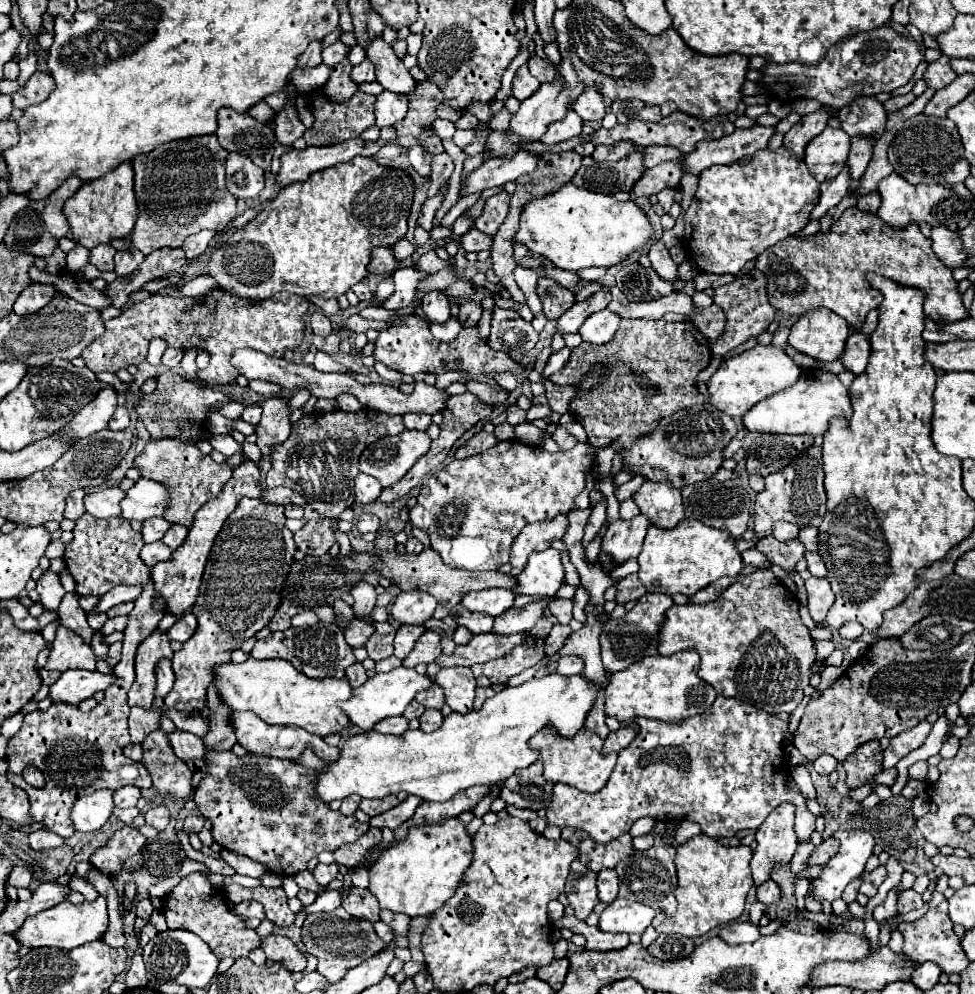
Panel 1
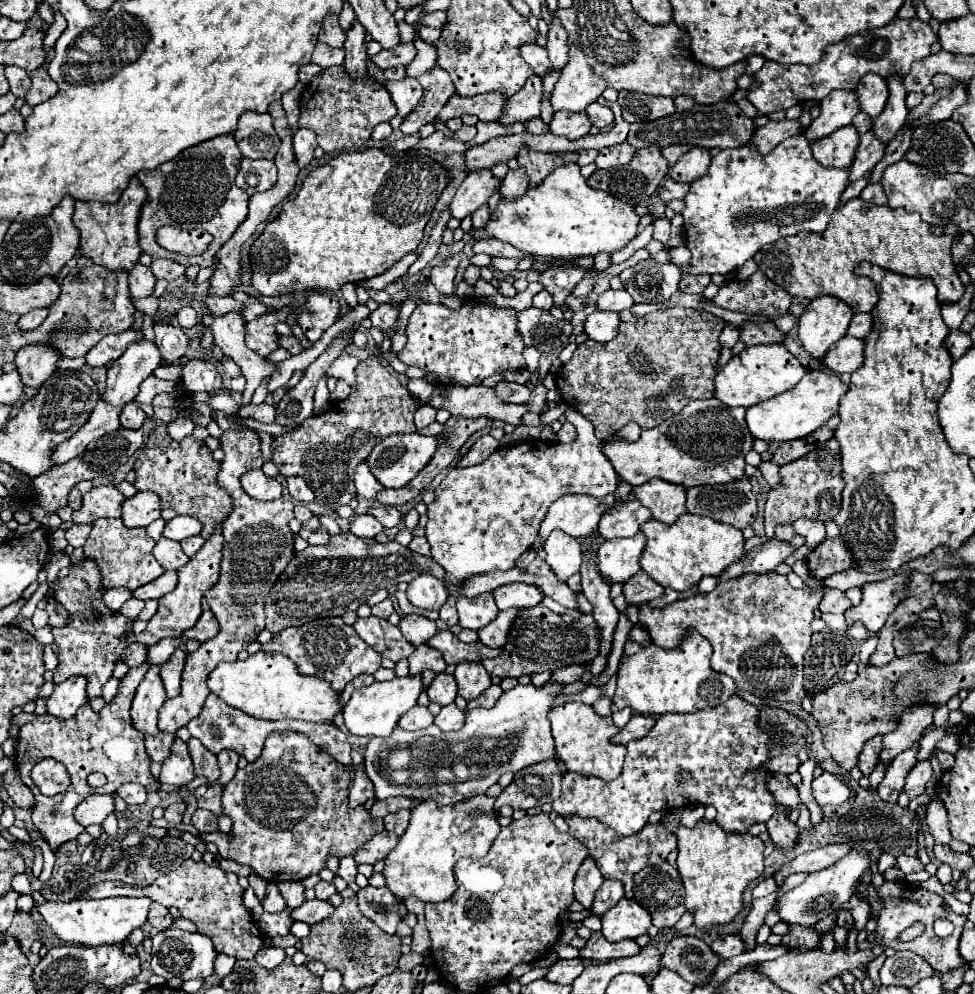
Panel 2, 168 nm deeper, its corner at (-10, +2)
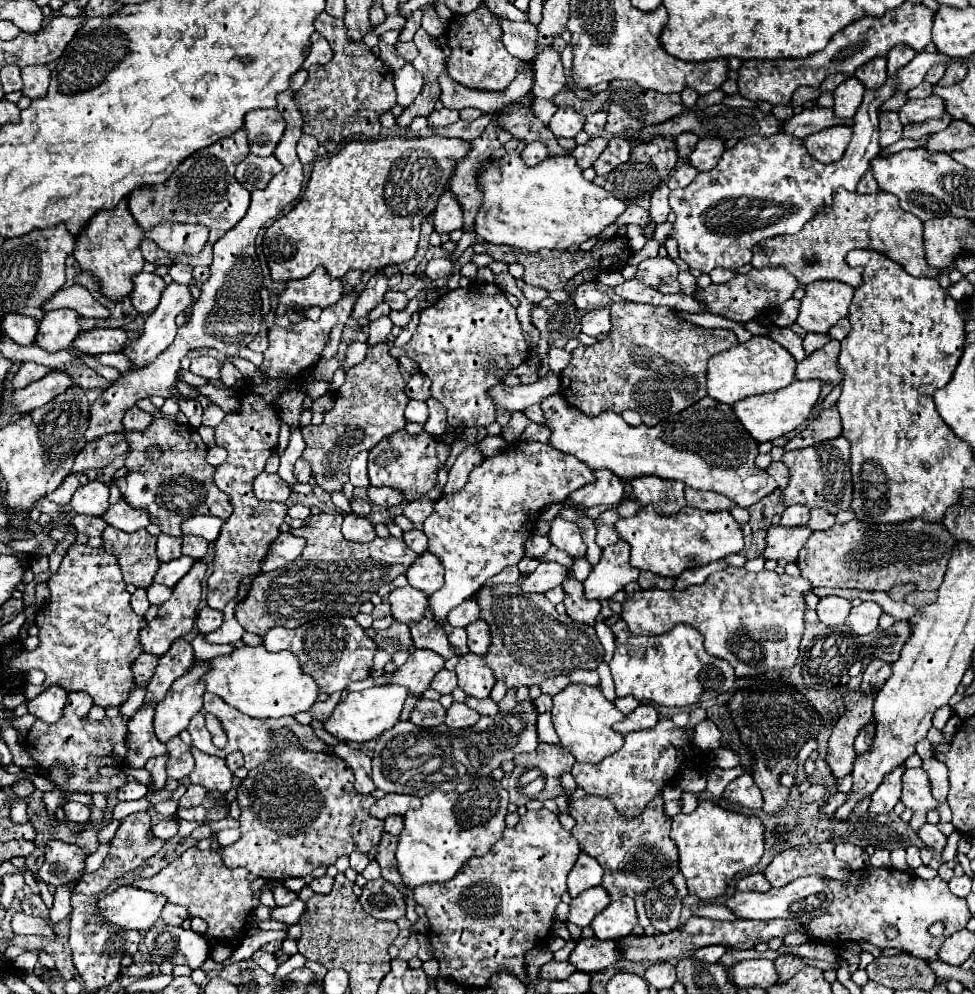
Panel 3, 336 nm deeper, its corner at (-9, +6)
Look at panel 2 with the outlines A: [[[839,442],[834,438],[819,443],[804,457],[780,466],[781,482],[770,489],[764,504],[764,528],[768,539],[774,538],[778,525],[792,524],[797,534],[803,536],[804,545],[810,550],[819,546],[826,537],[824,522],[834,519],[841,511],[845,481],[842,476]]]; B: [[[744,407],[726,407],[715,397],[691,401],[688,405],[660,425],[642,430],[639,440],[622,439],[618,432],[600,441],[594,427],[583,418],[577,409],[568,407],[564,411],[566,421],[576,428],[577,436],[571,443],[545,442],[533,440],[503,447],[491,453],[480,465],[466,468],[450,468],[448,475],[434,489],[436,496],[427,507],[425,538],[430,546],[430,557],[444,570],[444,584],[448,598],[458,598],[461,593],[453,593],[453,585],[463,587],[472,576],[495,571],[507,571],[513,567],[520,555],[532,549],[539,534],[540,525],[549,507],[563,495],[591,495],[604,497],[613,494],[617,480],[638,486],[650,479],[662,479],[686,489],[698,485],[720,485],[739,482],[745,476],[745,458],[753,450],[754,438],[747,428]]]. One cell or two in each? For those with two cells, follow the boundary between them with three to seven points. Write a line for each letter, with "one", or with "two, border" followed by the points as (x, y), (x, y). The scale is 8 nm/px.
A: two, border (823, 522), (817, 519), (799, 517), (791, 523)
B: two, border (602, 441), (602, 454), (614, 469), (617, 479)

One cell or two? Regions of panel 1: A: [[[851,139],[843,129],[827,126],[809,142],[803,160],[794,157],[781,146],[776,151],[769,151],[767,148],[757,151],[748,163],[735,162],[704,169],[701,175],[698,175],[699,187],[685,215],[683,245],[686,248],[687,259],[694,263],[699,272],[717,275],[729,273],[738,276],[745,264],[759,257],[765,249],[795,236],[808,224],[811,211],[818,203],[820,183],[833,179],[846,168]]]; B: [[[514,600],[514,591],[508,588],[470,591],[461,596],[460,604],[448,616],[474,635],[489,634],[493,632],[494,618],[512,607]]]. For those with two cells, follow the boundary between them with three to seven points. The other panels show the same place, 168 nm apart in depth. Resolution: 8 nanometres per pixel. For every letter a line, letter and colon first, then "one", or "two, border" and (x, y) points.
A: two, border (801, 160), (806, 165), (808, 172), (819, 184)
B: two, border (459, 604), (471, 612), (485, 612), (494, 617)

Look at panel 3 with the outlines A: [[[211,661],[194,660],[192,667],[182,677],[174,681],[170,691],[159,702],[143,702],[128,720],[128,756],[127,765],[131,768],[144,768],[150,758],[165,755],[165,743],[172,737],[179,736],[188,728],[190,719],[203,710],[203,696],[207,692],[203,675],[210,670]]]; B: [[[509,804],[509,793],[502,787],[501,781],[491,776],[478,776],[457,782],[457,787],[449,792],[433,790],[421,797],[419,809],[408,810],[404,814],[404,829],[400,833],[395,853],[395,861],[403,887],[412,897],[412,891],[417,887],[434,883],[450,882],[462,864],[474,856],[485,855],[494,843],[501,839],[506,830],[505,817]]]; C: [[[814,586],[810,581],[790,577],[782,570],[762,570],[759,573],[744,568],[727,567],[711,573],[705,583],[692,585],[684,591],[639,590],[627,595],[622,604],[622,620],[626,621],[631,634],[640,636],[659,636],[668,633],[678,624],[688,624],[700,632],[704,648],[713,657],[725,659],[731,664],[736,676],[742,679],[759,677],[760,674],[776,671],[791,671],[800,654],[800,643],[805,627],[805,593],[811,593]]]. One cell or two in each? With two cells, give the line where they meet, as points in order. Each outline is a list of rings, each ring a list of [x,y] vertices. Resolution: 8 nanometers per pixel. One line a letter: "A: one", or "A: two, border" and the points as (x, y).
A: two, border (157, 702), (152, 717), (153, 732), (164, 744)
B: one
C: one

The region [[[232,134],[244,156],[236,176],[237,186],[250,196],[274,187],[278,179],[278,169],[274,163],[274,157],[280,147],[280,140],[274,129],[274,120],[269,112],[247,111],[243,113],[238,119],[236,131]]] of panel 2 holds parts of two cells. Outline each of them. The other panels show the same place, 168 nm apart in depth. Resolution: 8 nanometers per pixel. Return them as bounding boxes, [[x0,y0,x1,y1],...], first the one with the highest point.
[[232,111,280,160],[236,157,278,196]]

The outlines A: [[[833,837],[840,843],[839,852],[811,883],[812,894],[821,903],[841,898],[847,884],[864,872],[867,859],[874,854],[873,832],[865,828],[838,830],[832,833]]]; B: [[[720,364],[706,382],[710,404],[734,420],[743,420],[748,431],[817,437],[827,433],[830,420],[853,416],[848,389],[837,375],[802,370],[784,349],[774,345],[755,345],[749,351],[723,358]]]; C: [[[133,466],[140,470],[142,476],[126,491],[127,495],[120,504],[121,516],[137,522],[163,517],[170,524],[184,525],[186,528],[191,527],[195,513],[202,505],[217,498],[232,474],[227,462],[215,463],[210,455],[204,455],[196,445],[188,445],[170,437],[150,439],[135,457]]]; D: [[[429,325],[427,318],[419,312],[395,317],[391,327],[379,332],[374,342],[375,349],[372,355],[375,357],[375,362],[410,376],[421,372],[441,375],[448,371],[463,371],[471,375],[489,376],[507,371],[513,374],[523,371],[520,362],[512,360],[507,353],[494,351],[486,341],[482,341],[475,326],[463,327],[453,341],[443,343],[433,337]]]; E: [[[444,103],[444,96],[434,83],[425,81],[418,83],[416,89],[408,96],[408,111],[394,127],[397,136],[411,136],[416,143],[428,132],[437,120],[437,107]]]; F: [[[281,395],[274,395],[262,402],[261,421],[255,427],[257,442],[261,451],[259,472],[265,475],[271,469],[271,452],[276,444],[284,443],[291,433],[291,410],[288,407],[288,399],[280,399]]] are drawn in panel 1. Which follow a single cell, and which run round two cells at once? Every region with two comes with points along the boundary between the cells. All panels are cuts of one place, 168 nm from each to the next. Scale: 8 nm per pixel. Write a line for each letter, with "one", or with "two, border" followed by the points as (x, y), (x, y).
A: one
B: two, border (802, 370), (798, 379), (793, 384), (783, 391), (766, 396), (756, 403), (741, 419)
C: two, border (141, 476), (160, 480), (167, 486), (169, 499), (167, 507), (162, 514), (163, 516)
D: one
E: one
F: one

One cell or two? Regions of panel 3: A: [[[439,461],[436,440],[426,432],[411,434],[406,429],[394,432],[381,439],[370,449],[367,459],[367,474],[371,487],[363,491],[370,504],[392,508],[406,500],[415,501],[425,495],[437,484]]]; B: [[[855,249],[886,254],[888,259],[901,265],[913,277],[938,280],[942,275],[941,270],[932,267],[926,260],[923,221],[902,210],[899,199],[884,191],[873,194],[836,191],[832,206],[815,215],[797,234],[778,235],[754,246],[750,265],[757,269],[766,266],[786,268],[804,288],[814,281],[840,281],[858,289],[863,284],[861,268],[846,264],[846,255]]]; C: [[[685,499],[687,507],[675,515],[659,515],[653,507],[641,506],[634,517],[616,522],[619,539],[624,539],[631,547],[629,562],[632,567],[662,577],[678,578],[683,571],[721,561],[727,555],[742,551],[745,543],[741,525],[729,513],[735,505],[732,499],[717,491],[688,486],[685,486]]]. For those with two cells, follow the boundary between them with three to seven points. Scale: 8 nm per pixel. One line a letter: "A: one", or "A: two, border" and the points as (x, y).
A: two, border (371, 486), (391, 486), (397, 489), (405, 499)
B: one
C: two, border (687, 506), (702, 510), (726, 510), (728, 512)

